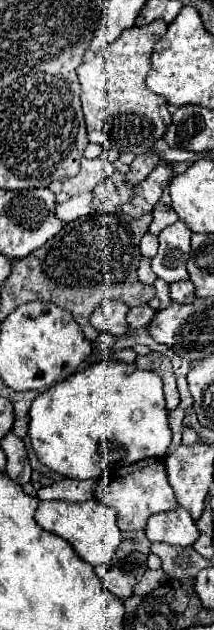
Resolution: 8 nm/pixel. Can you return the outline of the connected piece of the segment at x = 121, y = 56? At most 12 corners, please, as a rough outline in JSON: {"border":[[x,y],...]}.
{"border":[[167,23],[77,67],[87,139],[147,153],[171,113],[145,87]]}

